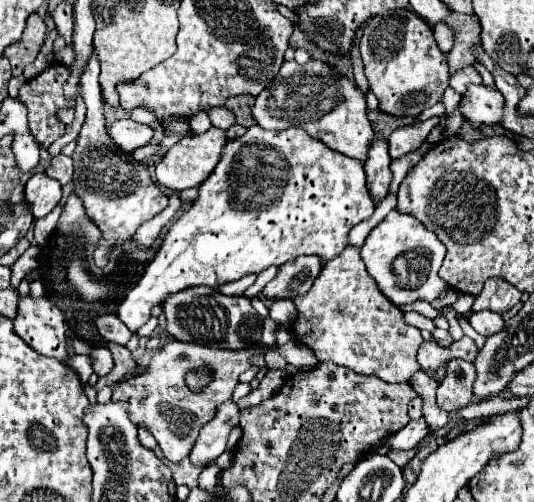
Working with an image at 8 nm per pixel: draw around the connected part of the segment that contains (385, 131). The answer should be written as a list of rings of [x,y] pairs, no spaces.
[[[369,111],[367,113],[373,129],[377,135],[381,137],[389,137],[397,127],[401,125],[409,125],[409,123],[415,123],[417,117],[393,117],[393,115],[383,115],[383,111]]]

